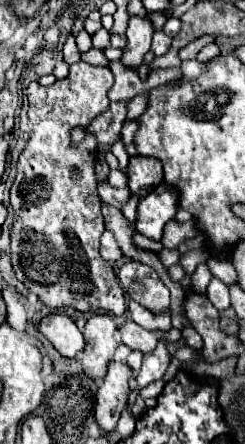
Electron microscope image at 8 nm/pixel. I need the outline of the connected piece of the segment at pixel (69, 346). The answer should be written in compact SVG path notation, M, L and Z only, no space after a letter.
M50 313L38 323L40 333L54 345L54 349L64 357L76 357L84 347L82 333L76 323L64 313Z

